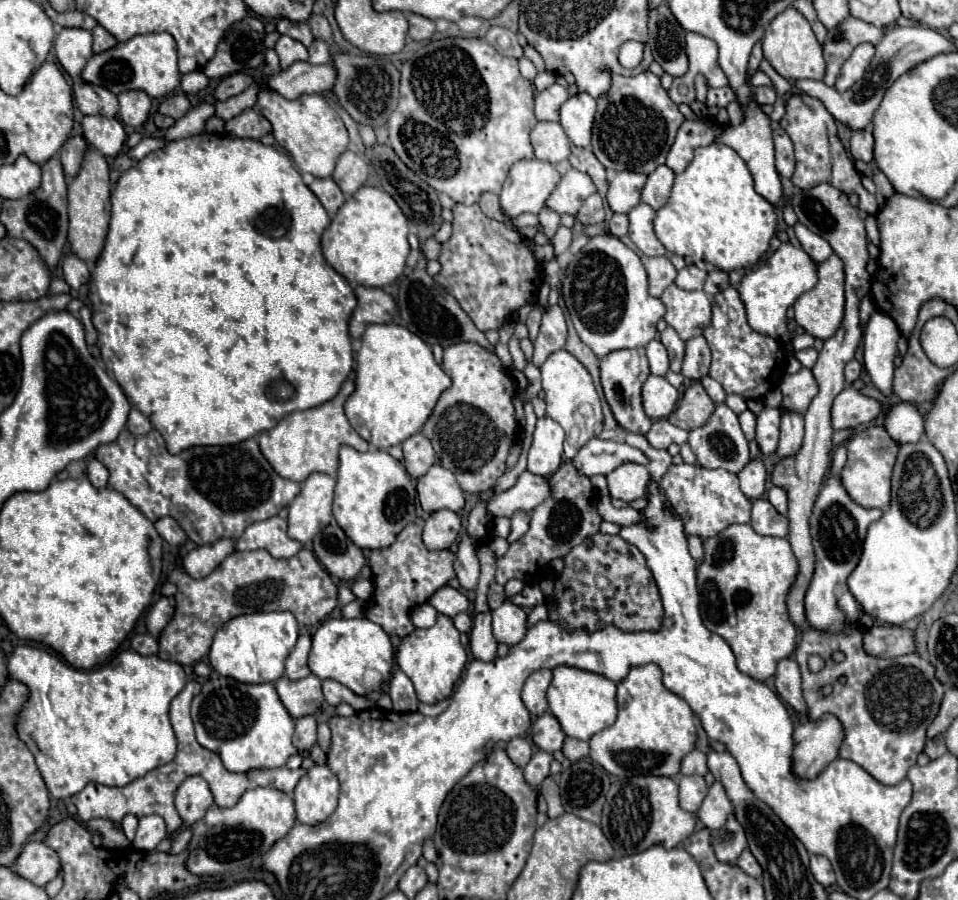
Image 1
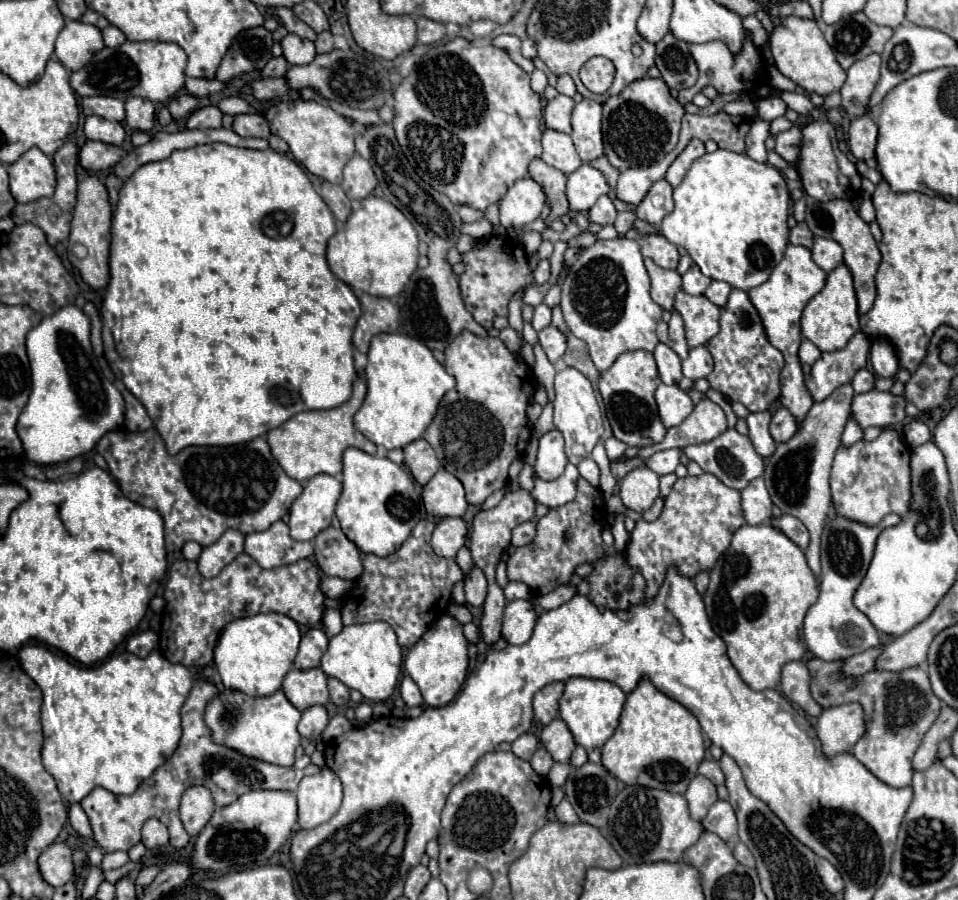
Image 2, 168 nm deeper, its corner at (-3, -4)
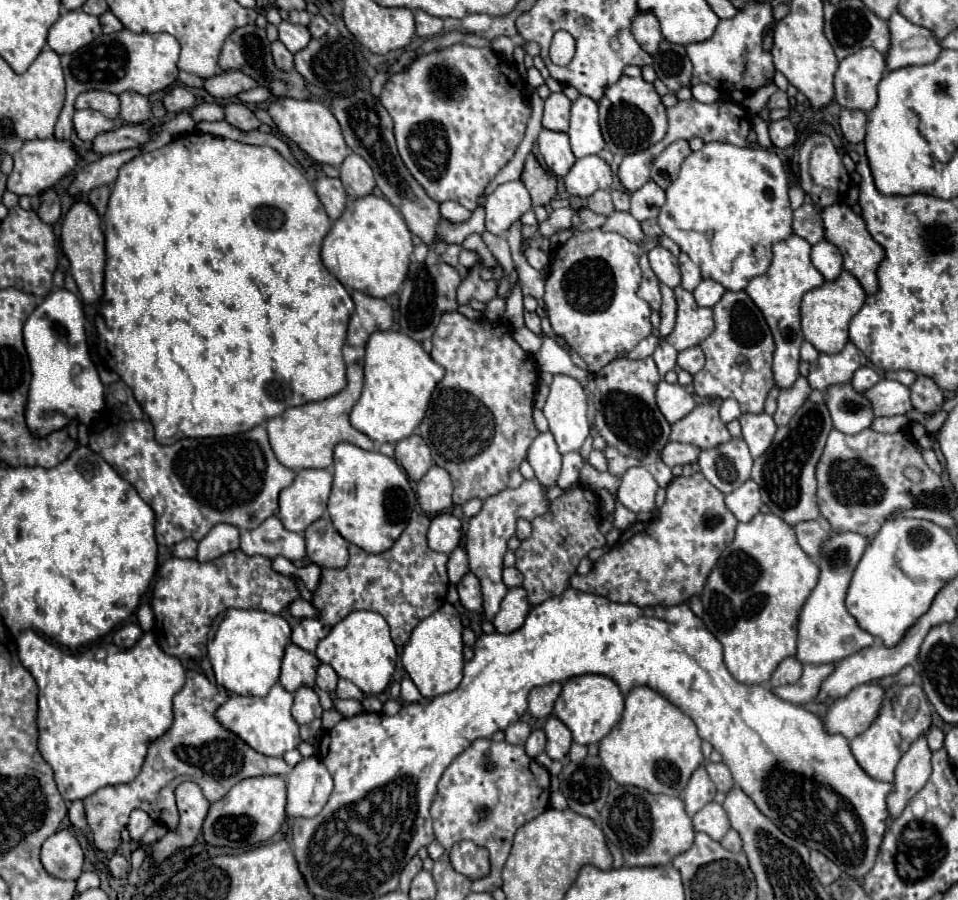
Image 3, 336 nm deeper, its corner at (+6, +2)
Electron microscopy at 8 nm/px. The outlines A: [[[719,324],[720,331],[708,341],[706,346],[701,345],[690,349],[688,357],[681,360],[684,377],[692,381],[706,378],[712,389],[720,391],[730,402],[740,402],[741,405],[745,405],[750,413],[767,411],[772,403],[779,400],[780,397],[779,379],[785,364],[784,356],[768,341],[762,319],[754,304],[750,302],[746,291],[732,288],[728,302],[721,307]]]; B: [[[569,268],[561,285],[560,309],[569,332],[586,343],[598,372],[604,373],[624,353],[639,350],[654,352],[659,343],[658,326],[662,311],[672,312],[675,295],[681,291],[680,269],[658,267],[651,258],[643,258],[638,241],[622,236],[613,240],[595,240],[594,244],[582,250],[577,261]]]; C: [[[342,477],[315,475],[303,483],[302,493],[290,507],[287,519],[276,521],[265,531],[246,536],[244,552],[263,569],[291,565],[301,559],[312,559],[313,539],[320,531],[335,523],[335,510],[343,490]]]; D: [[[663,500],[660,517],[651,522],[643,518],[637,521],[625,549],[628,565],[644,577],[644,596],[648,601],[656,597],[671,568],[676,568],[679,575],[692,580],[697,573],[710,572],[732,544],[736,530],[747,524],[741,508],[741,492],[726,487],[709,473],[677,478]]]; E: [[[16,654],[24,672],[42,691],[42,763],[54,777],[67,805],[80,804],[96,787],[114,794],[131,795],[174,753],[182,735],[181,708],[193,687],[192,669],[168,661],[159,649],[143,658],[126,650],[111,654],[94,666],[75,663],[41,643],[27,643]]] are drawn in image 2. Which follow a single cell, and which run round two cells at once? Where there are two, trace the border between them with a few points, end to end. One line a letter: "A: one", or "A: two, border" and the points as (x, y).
A: two, border (704, 346), (711, 354), (713, 361), (713, 368), (704, 377)
B: two, border (644, 258), (643, 263), (650, 281), (649, 295), (662, 310)
C: two, border (286, 519), (288, 533), (293, 538), (296, 540), (310, 540), (312, 542)
D: one
E: one

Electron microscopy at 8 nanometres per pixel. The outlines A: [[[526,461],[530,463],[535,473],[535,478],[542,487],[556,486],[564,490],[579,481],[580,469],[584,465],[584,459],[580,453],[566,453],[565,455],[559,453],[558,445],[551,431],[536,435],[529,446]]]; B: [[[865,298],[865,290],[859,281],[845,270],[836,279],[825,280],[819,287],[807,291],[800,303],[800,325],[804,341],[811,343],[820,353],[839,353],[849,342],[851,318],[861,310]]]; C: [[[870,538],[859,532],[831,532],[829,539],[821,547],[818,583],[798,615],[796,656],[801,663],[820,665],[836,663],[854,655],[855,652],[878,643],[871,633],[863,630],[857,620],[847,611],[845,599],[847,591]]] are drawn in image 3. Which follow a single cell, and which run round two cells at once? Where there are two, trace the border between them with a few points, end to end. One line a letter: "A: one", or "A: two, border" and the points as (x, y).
A: two, border (562, 455), (560, 470), (555, 479), (556, 485)
B: one
C: one

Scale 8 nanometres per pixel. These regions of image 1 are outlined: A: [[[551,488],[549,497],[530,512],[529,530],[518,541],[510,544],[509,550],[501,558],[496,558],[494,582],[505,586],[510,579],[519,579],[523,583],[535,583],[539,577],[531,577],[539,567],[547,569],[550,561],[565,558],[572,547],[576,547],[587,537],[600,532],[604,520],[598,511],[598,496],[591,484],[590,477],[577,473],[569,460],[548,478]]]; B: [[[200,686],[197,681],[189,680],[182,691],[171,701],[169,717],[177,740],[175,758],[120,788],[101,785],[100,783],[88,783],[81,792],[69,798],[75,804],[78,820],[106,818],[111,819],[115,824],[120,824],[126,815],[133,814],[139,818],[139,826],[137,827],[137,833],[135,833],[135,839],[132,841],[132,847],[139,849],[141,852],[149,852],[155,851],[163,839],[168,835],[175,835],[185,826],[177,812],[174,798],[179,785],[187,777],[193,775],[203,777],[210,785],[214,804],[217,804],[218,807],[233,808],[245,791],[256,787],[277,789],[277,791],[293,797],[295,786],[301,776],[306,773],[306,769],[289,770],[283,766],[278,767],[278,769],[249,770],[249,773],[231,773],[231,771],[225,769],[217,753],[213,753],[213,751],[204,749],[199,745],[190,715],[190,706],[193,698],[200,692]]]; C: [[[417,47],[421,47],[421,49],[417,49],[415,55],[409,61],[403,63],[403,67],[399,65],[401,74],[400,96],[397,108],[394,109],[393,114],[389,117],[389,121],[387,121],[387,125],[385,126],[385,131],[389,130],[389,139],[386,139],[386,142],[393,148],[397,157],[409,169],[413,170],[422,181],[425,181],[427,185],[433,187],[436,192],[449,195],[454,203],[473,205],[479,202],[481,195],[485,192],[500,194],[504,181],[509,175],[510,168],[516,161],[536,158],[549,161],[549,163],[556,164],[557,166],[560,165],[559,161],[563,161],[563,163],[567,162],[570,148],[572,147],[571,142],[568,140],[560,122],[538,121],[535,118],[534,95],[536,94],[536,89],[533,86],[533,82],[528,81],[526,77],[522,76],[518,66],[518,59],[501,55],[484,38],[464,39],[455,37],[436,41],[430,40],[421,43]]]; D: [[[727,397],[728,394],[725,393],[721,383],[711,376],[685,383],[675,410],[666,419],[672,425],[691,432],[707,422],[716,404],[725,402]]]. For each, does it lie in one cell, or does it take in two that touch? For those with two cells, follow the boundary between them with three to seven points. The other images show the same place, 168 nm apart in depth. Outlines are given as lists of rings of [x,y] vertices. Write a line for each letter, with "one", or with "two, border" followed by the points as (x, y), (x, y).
A: one
B: two, border (139, 818), (147, 814), (158, 814), (164, 821), (166, 831), (169, 834)
C: two, border (538, 121), (532, 127), (529, 134), (529, 142), (532, 146), (534, 157)
D: two, border (700, 381), (704, 391), (715, 404)

